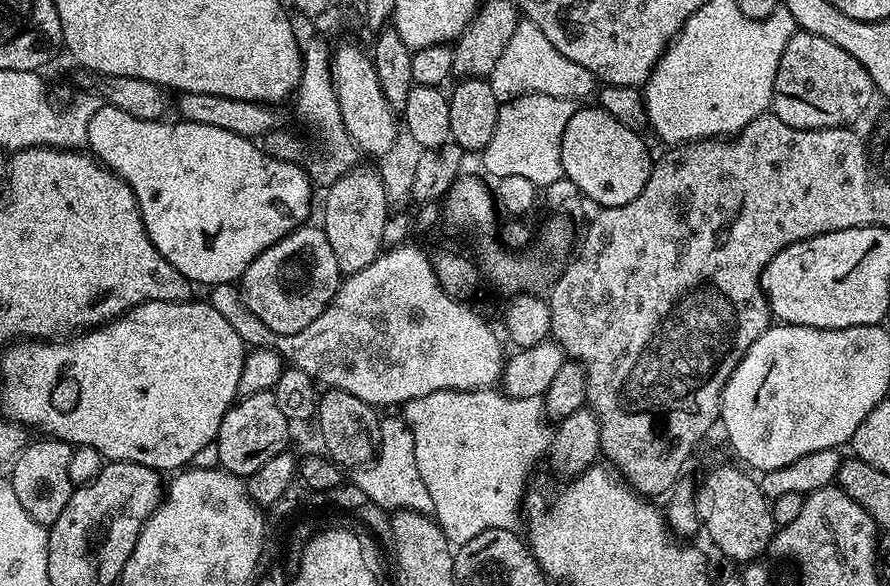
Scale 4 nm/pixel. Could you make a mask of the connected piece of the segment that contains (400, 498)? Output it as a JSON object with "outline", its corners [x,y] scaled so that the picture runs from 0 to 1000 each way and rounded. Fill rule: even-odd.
{"outline":[[[433,708],[428,715],[422,776],[412,792],[399,800],[398,812],[410,855],[437,870],[485,874],[483,836],[479,836],[479,823],[474,823],[474,809],[470,809],[470,782],[465,782],[465,741],[453,708]]]}

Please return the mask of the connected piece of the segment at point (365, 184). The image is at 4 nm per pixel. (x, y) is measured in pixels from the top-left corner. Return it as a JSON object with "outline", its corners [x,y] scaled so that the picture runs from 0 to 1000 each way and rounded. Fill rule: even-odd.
{"outline":[[[421,285],[392,287],[374,307],[378,309],[370,317],[369,329],[364,334],[362,387],[366,406],[371,406],[371,420],[375,427],[375,440],[380,440],[383,466],[394,468],[416,454],[416,447],[428,435],[433,422],[429,392],[434,392],[438,350],[430,307]]]}

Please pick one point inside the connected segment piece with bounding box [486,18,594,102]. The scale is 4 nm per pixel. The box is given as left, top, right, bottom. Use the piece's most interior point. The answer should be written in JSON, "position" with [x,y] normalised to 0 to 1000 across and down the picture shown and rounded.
{"position":[593,109]}

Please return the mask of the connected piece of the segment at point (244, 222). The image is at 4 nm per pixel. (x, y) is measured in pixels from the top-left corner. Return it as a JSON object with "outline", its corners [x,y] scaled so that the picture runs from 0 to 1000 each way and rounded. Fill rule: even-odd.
{"outline":[[[113,176],[112,186],[101,201],[99,217],[99,244],[102,265],[107,266],[117,285],[136,300],[153,333],[153,353],[157,357],[157,370],[162,381],[162,396],[173,413],[173,420],[200,461],[210,478],[215,478],[217,486],[237,488],[239,485],[260,485],[269,480],[273,473],[274,462],[302,423],[312,415],[317,406],[321,406],[329,392],[338,387],[342,375],[351,362],[351,314],[346,309],[346,300],[337,287],[328,287],[325,275],[313,273],[310,266],[304,266],[298,259],[296,251],[287,237],[265,229],[263,222],[248,222],[246,215],[227,215],[227,208],[213,208],[201,201],[185,201],[183,205],[161,205],[151,201],[142,195],[142,188],[133,188],[127,177]]]}

